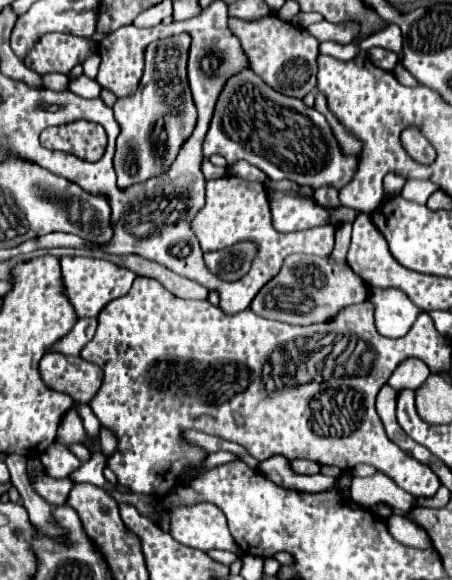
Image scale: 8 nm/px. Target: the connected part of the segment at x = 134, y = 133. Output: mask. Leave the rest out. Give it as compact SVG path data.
M189 33L159 39L145 49L145 69L139 87L133 95L115 101L113 111L121 127L115 151L115 171L117 185L121 189L155 177L163 173L165 167L177 157L181 141L189 137L197 121L197 109L191 99L191 89L187 83L187 55L191 37Z

